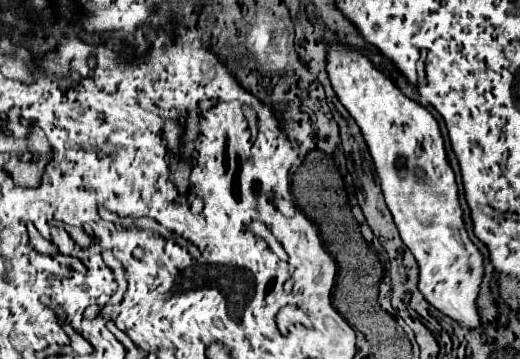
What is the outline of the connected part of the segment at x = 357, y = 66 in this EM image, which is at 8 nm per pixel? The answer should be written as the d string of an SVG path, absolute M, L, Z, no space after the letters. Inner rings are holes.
M331 47L327 71L339 101L363 131L381 179L385 203L393 213L403 243L413 251L419 263L419 289L423 297L443 315L475 329L479 325L475 299L483 277L483 257L463 227L455 173L449 167L435 117L395 89L395 85L357 51Z

